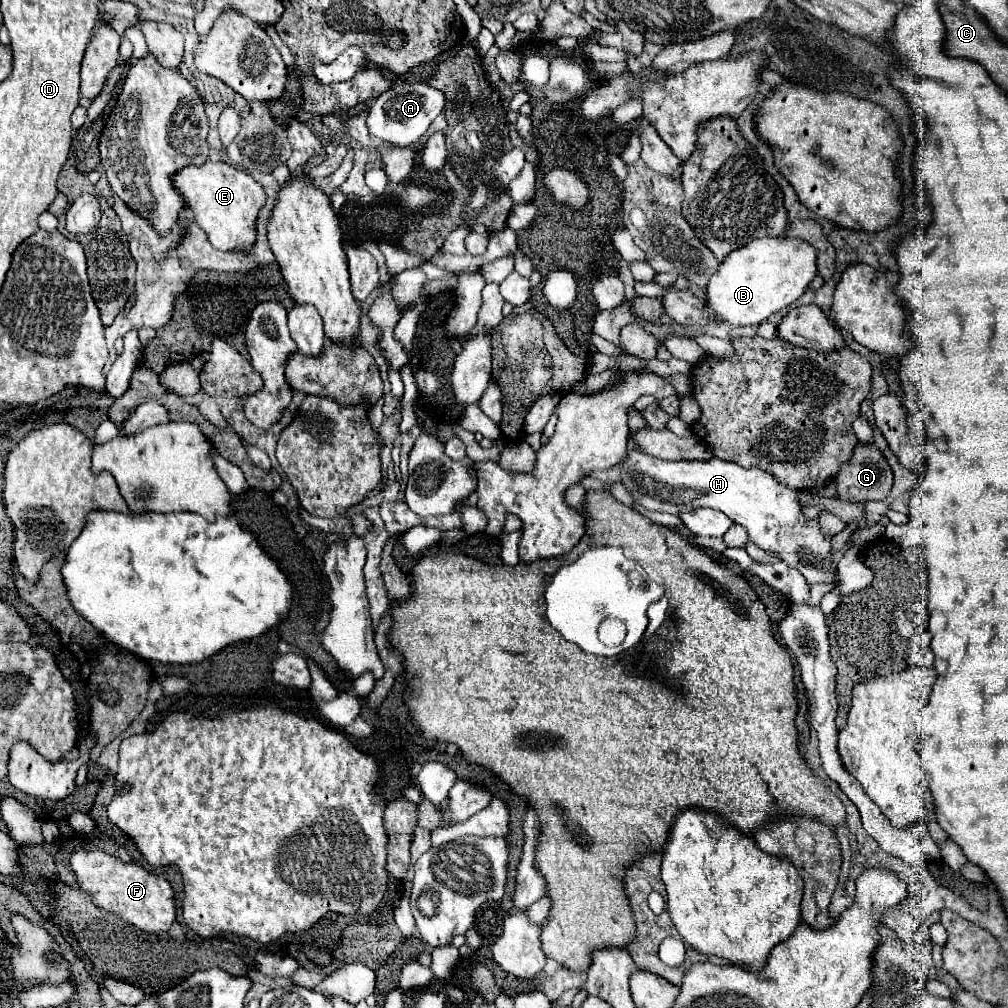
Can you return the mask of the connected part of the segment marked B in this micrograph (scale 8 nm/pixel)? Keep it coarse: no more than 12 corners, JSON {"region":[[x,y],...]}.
{"region":[[763,236],[711,276],[717,320],[753,326],[803,296],[817,250]]}

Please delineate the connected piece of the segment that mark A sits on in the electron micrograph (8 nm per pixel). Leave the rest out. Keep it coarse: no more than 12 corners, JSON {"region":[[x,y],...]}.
{"region":[[401,82],[375,98],[367,130],[409,146],[443,112],[437,88]]}

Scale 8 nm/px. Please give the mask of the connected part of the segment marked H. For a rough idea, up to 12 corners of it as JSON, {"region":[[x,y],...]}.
{"region":[[629,448],[647,510],[715,508],[809,584],[837,584],[831,536],[799,492],[719,458]]}

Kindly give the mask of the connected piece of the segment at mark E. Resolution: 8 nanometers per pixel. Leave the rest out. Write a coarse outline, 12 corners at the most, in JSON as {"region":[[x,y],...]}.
{"region":[[207,160],[173,180],[223,252],[249,252],[265,188]]}

